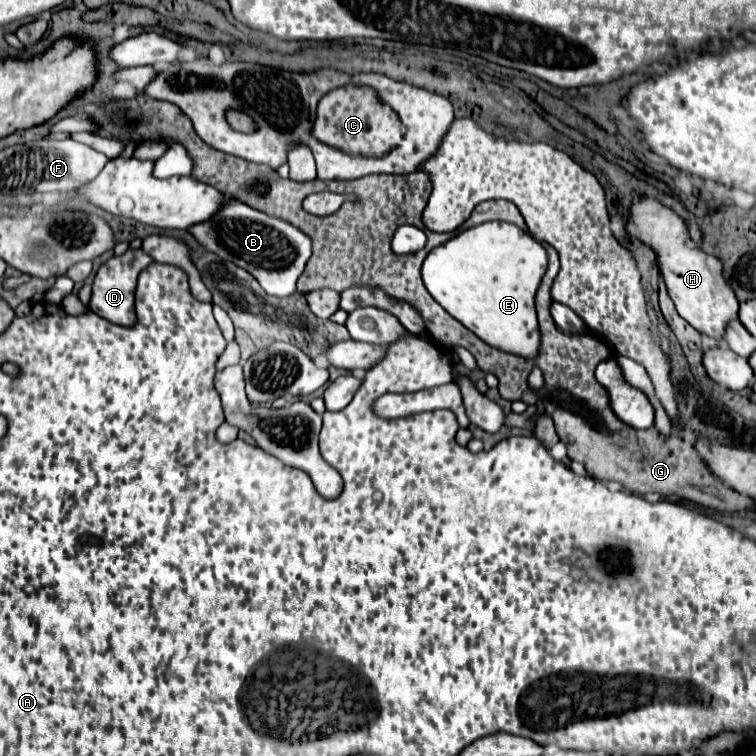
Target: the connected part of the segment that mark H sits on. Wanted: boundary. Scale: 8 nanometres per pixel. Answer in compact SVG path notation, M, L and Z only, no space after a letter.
M651 196L633 198L631 216L625 228L631 236L641 240L655 252L657 266L661 270L661 276L665 278L669 296L675 302L677 312L695 330L715 340L723 340L725 326L729 324L729 320L737 316L737 310L739 310L739 302L735 298L735 292L731 292L731 284L723 280L723 266L721 266L723 262L719 262L711 254L705 254L697 246L687 246L689 242L687 222L669 206L661 204Z

